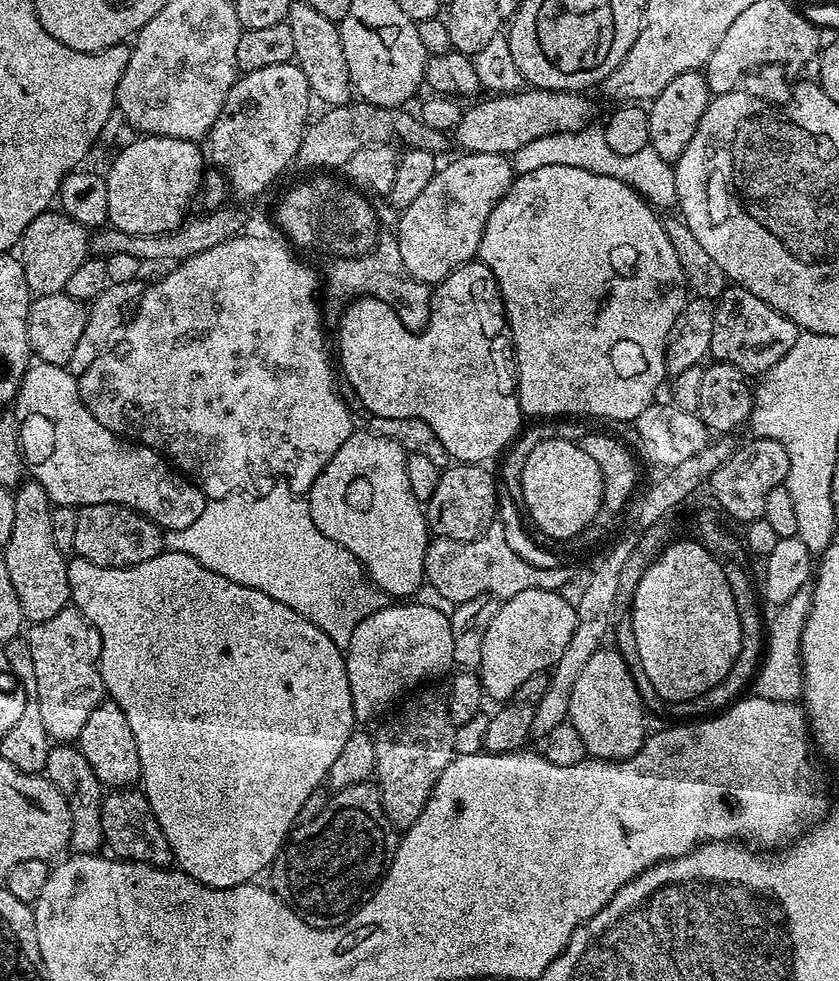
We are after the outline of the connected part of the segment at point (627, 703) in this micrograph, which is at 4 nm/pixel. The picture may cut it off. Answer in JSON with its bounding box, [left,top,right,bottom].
[567,646,650,760]

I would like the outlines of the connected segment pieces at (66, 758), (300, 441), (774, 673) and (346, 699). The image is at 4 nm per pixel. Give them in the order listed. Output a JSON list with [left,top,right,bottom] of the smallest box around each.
[[43,742,104,854],[78,234,354,500],[754,587,812,700],[68,550,358,888]]

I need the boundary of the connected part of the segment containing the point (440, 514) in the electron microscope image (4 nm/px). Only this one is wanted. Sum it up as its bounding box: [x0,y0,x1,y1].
[426,462,496,540]

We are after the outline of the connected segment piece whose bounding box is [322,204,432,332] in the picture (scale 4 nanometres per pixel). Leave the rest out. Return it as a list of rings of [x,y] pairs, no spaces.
[[[384,204],[379,207],[379,236],[370,258],[345,259],[340,280],[323,281],[322,308],[325,313],[339,314],[348,307],[353,297],[377,296],[398,315],[399,321],[411,332],[423,332],[428,327],[432,309],[431,287],[414,278],[402,262],[398,247],[397,226],[400,224],[399,209]]]

